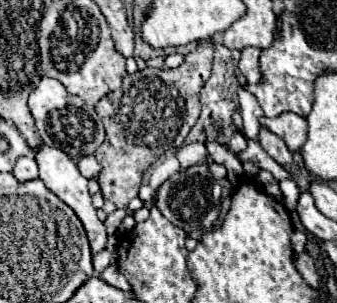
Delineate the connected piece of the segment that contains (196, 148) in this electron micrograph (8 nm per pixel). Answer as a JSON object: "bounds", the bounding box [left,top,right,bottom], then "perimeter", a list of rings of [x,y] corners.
{"bounds":[177,142,207,170],"perimeter":[[[193,142],[193,144],[187,144],[187,146],[181,146],[177,150],[177,158],[181,162],[181,170],[185,170],[187,166],[195,164],[195,162],[205,162],[207,158],[207,148],[203,142]]]}

